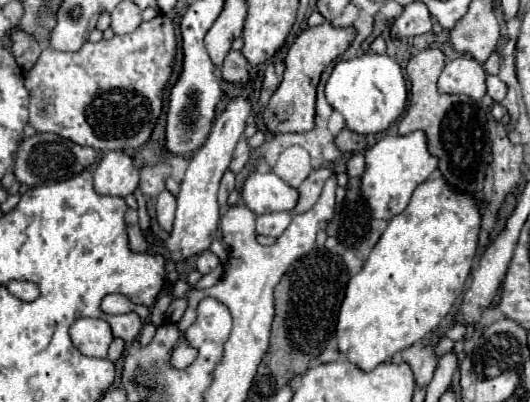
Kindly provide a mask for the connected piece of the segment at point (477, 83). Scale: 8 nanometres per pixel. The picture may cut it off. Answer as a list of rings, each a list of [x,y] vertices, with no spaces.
[[[470,55],[456,57],[444,65],[444,71],[438,79],[440,93],[462,93],[474,101],[480,101],[486,95],[486,71]]]

